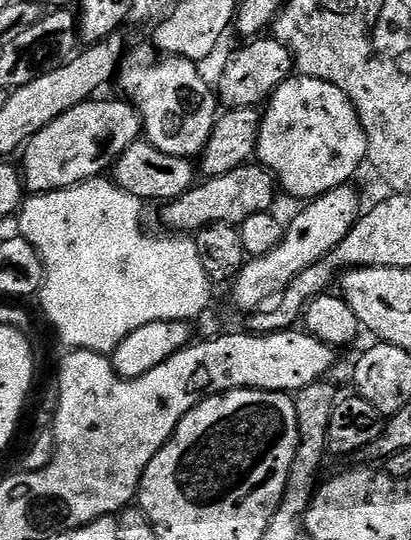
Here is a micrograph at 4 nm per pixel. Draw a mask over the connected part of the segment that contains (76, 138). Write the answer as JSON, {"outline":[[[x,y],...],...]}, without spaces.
{"outline":[[[101,97],[87,99],[82,105],[74,105],[62,117],[55,119],[46,129],[32,136],[22,148],[24,167],[22,178],[25,188],[32,195],[45,195],[76,187],[89,179],[99,179],[115,163],[130,145],[138,142],[142,135],[140,114],[127,101],[112,99],[107,103]]]}

